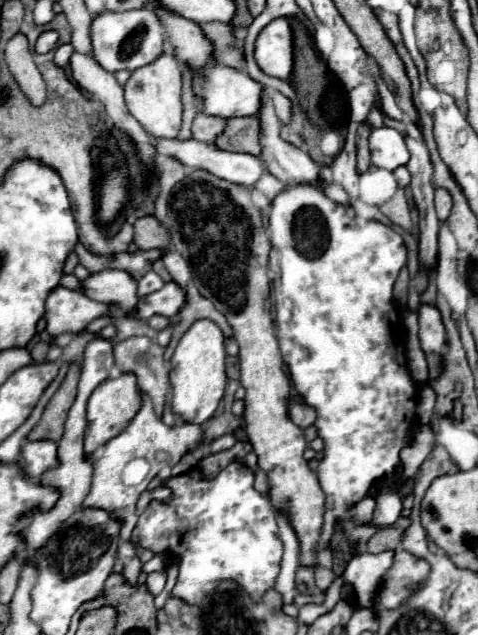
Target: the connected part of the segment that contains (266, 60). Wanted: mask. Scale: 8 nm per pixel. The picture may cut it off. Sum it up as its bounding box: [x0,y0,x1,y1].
[255,17,293,79]

